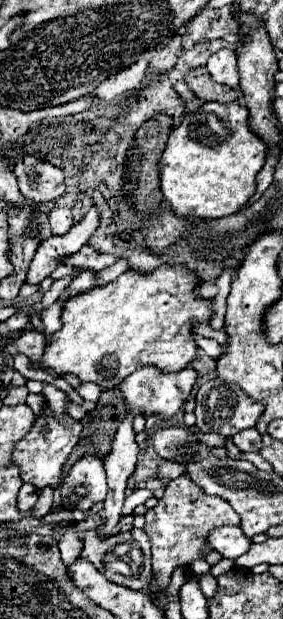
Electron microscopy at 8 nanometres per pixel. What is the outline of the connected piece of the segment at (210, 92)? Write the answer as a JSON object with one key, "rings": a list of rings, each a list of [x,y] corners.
{"rings":[[[205,66],[187,72],[187,82],[189,82],[193,94],[195,94],[199,100],[203,100],[203,102],[207,102],[207,100],[217,100],[217,102],[227,104],[227,102],[235,102],[235,100],[237,100],[237,92],[231,90],[231,88],[225,88],[225,86],[221,86],[221,84],[215,84],[215,82],[211,80],[211,76],[209,76],[209,72],[207,72]]]}

